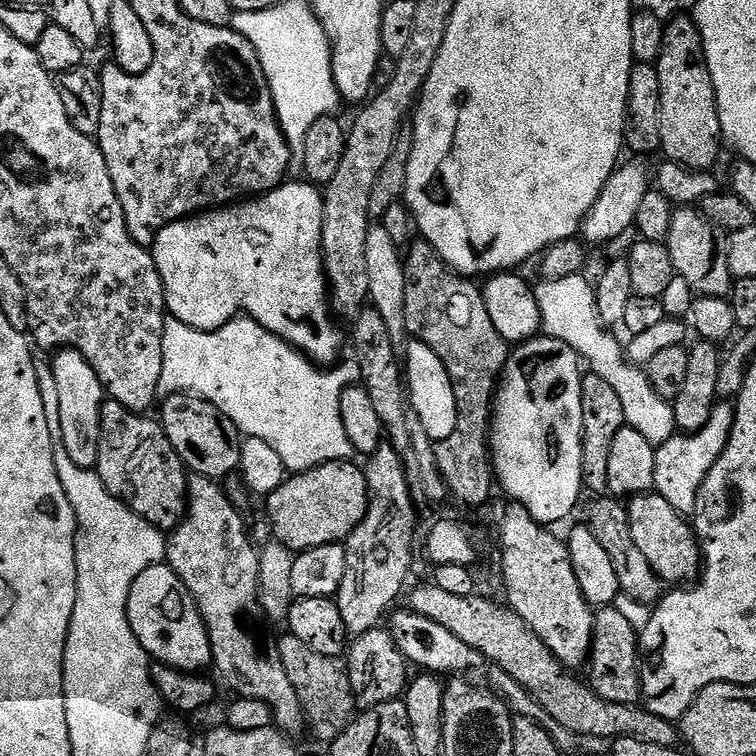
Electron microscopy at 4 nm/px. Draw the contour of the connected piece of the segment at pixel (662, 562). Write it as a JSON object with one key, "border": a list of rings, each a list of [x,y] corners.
{"border":[[[659,494],[634,496],[627,501],[626,509],[630,534],[634,534],[634,542],[638,546],[638,550],[642,550],[646,562],[650,562],[650,566],[665,585],[680,586],[685,582],[695,581],[699,577],[702,571],[702,557],[700,554],[700,541],[696,539],[696,529],[685,517],[681,516],[678,510],[674,510],[666,502],[666,498],[662,498]]]}

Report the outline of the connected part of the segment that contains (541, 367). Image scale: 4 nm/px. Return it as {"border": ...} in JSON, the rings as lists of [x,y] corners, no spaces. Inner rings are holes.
{"border":[[[539,335],[533,340],[526,340],[523,344],[517,344],[509,351],[508,361],[500,374],[498,387],[492,406],[492,423],[490,425],[490,451],[492,453],[492,466],[495,479],[513,496],[515,503],[523,508],[545,526],[556,526],[559,520],[564,520],[576,508],[576,503],[580,500],[580,492],[584,488],[582,478],[582,438],[584,437],[584,427],[582,426],[582,361],[580,355],[573,350],[566,342],[556,340],[552,336]]]}

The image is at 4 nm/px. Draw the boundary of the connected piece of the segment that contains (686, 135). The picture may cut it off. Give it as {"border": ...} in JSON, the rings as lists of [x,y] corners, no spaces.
{"border":[[[691,15],[673,16],[664,26],[662,54],[656,60],[658,82],[660,83],[660,147],[663,155],[671,163],[691,168],[693,172],[706,172],[715,169],[716,159],[722,149],[720,135],[720,115],[714,82],[710,78],[708,63],[704,57],[704,43],[695,19]]]}

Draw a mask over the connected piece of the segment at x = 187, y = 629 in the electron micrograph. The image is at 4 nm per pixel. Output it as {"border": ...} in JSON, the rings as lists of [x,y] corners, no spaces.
{"border":[[[167,563],[150,566],[134,578],[128,595],[128,621],[138,642],[155,663],[195,673],[212,664],[212,647],[202,614],[178,574],[174,574]]]}

